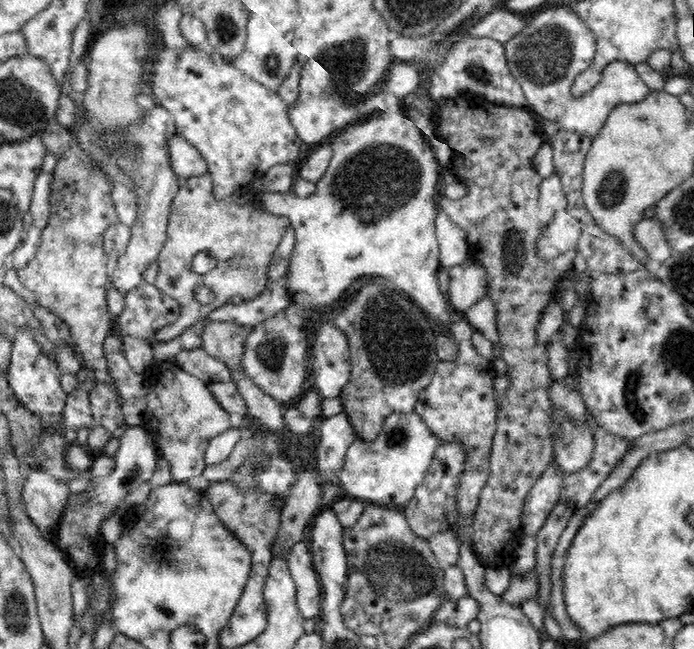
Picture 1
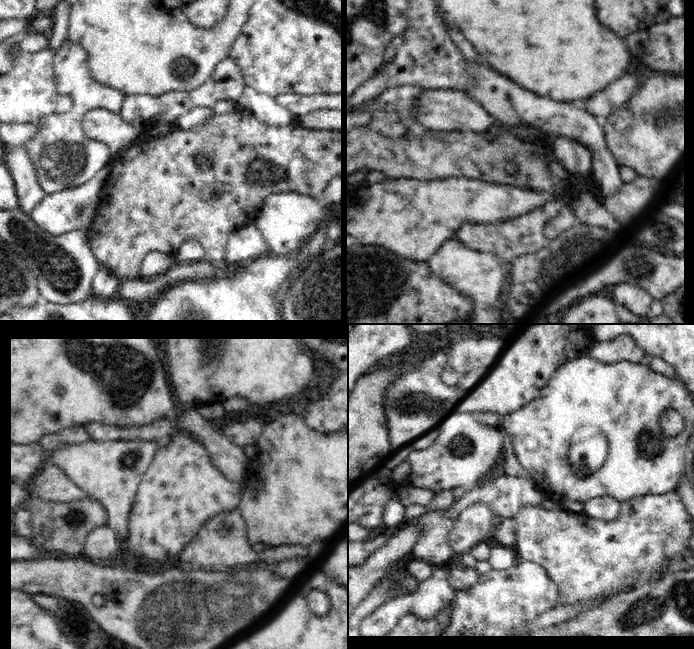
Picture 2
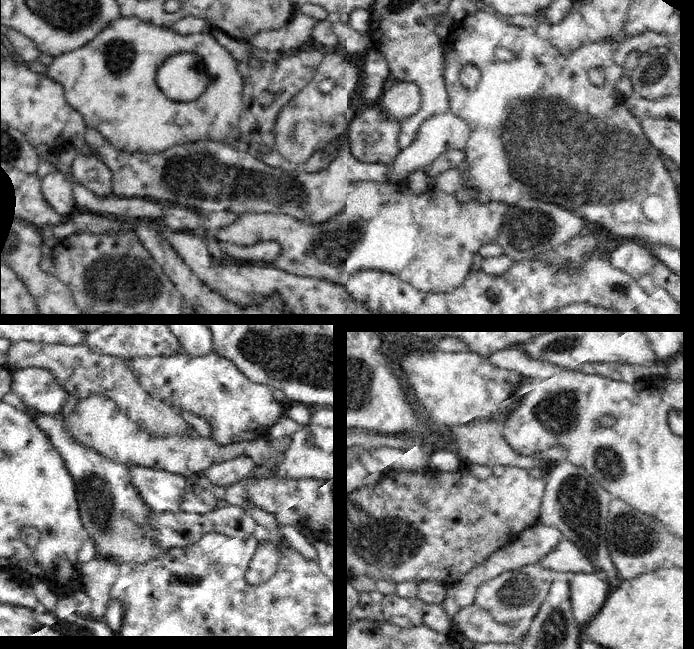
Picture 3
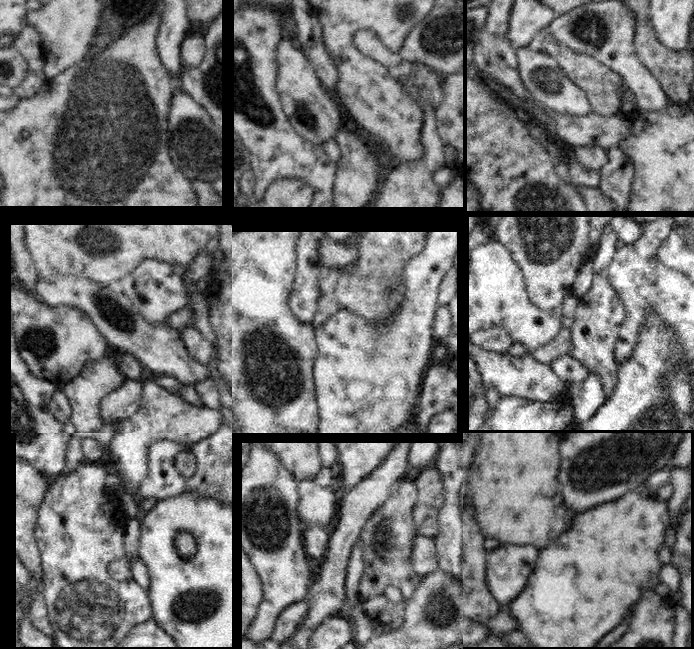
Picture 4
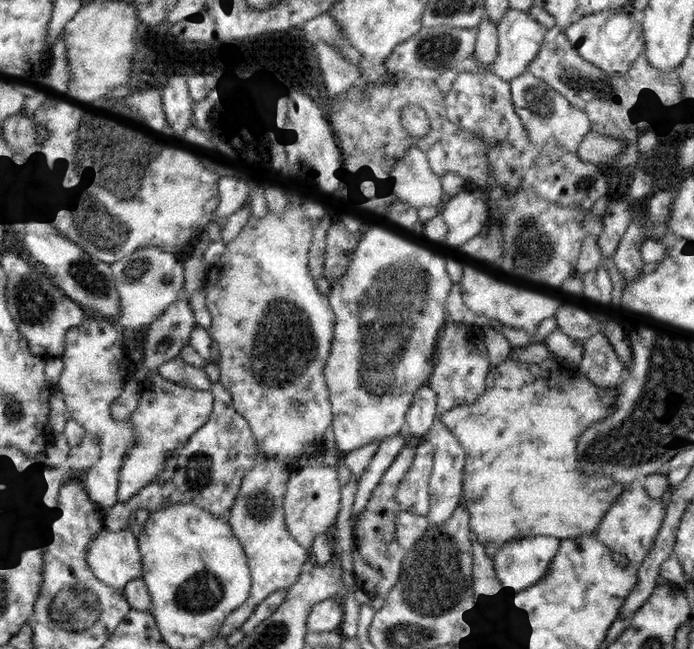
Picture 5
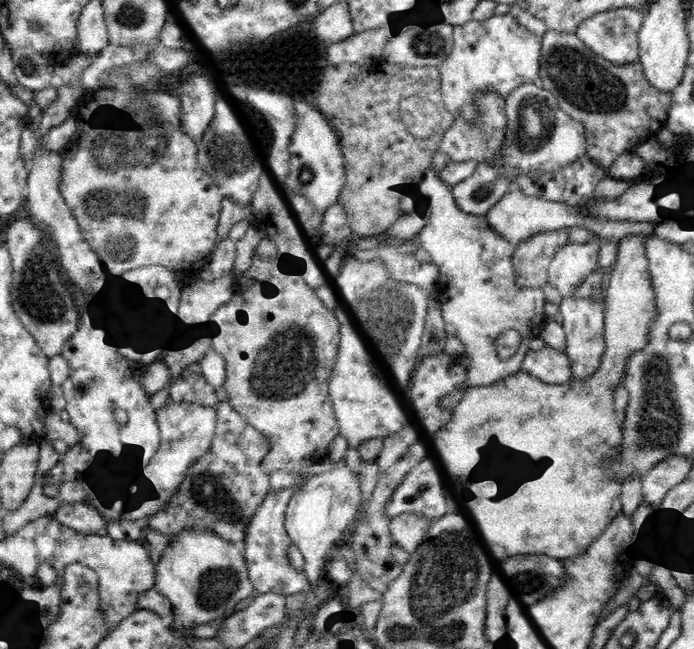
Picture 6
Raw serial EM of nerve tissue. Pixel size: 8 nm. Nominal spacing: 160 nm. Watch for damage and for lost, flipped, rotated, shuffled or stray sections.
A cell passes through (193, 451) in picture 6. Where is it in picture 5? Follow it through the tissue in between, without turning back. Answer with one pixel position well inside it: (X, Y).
(167, 415)

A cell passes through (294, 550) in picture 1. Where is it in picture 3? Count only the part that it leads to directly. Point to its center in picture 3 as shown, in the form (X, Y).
(88, 171)

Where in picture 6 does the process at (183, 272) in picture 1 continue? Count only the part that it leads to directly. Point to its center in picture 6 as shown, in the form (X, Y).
(280, 342)

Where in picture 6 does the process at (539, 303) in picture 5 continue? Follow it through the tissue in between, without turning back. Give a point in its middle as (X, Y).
(479, 302)

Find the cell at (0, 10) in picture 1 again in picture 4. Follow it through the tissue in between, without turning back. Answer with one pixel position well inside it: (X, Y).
(6, 13)

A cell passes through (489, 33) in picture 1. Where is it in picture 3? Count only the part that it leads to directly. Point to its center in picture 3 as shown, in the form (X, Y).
(551, 640)

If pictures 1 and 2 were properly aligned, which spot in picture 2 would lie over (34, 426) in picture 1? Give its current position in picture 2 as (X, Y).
(480, 606)

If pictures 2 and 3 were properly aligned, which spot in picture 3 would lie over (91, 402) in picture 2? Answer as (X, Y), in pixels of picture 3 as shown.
(613, 397)

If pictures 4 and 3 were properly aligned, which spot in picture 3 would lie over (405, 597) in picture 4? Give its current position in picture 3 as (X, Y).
(75, 283)

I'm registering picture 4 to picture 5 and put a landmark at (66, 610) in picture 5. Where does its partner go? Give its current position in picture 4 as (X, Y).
(80, 612)

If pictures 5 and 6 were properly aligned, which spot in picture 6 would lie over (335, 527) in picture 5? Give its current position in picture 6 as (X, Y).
(341, 531)

